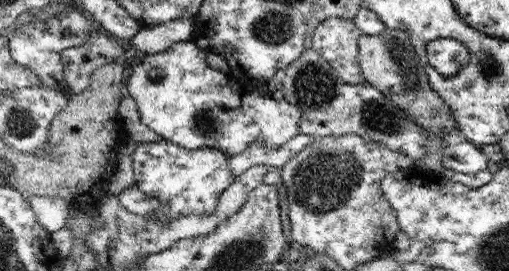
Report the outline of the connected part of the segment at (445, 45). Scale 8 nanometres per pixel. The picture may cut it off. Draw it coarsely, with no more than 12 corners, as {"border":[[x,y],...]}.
{"border":[[435,39],[429,64],[456,76],[468,63],[468,48],[455,39]]}

